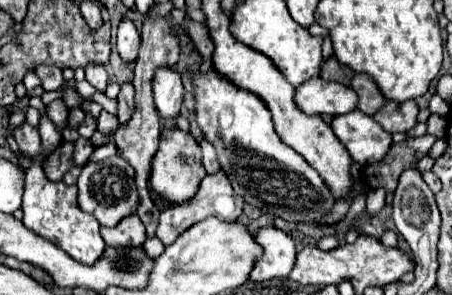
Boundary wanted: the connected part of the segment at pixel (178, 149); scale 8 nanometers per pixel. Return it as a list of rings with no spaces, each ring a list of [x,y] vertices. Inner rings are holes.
[[[164,129],[160,135],[160,147],[154,155],[152,173],[150,173],[150,185],[160,197],[170,199],[170,203],[178,205],[188,201],[196,195],[200,181],[206,177],[204,165],[202,165],[202,151],[198,141],[180,129]]]

